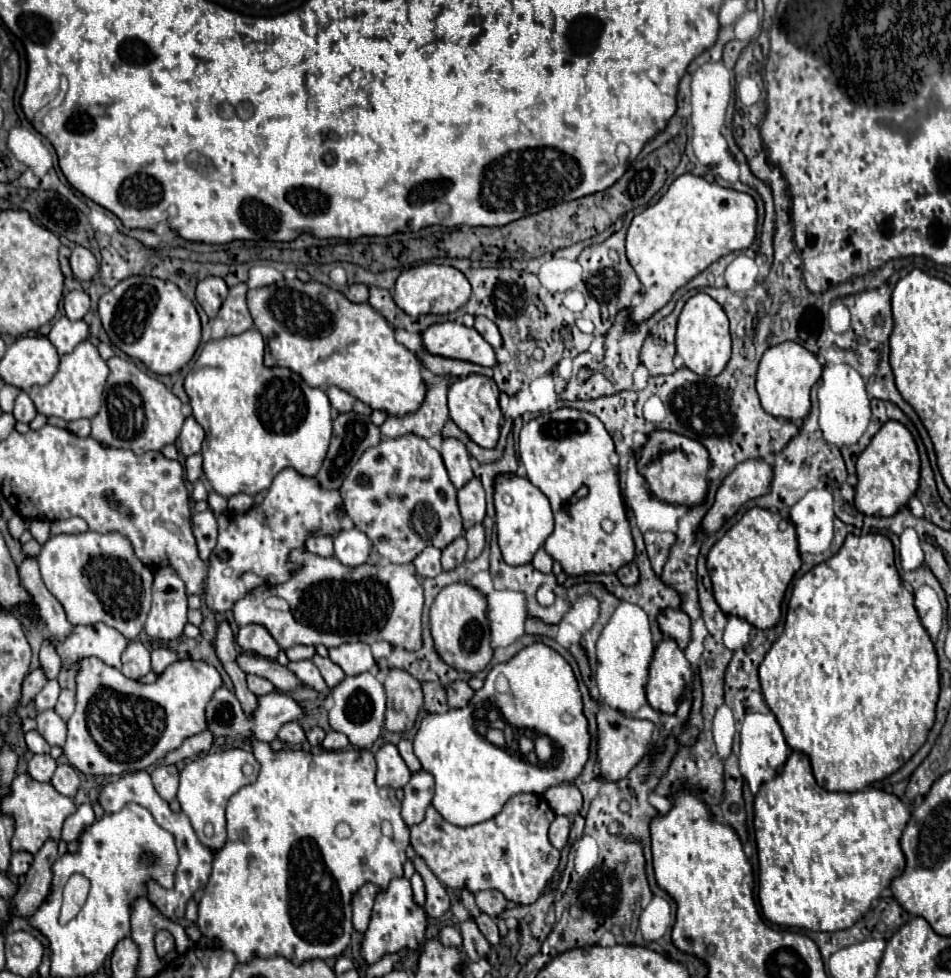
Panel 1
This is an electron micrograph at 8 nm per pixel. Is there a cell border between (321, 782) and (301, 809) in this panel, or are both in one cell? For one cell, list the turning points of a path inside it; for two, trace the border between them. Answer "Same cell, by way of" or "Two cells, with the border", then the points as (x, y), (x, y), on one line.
Same cell, by way of (313, 796)

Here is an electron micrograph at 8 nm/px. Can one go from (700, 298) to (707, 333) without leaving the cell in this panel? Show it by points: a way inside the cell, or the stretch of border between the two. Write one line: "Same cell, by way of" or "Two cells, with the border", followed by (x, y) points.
Same cell, by way of (700, 316)

